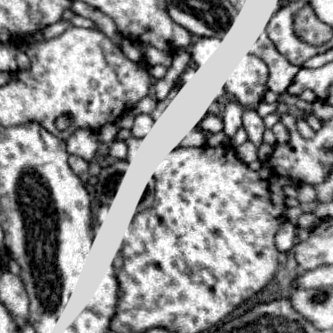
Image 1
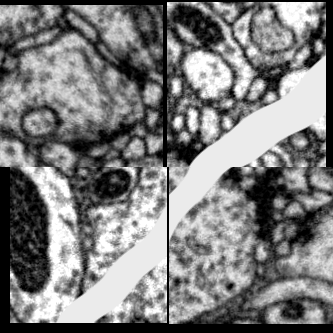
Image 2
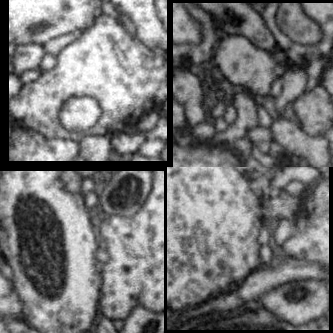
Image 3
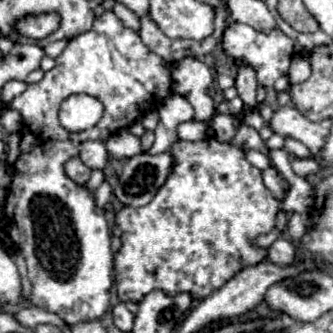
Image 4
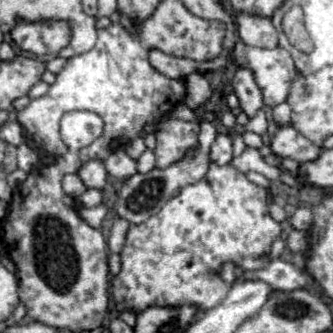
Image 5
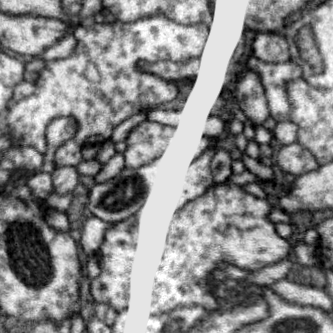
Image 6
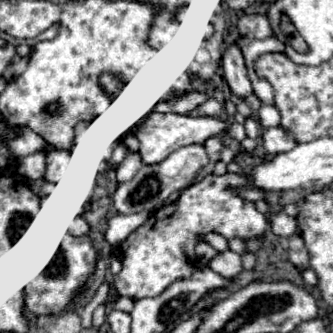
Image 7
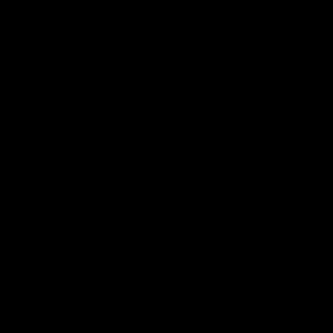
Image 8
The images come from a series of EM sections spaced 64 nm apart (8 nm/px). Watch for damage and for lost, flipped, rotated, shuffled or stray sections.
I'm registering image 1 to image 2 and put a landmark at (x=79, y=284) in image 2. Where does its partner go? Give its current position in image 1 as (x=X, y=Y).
(x=108, y=305)

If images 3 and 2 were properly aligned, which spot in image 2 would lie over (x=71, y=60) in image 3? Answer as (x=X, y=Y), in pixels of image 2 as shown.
(x=33, y=64)

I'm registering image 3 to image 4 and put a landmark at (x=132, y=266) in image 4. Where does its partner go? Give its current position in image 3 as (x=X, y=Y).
(x=118, y=277)

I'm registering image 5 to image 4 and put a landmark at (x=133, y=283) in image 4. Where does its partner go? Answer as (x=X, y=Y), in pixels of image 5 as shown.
(x=131, y=300)

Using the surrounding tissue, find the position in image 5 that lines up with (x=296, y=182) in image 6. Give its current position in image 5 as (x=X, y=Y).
(x=289, y=166)

